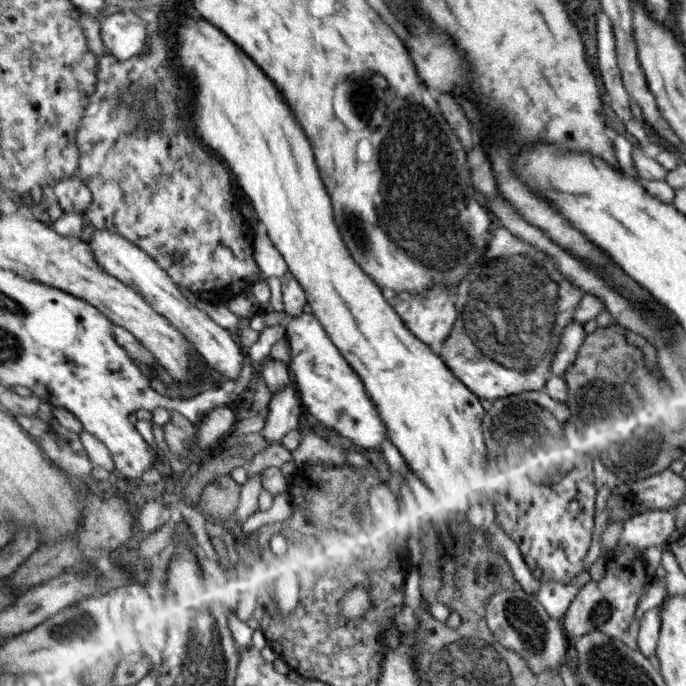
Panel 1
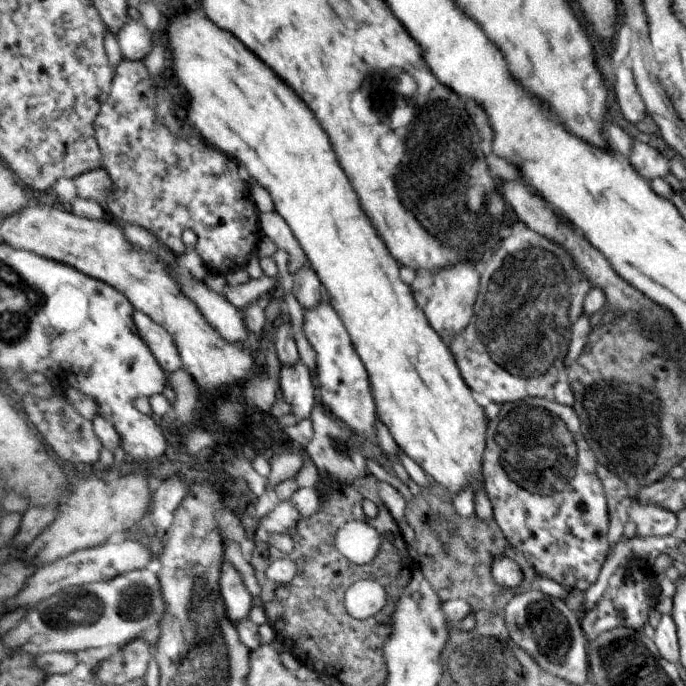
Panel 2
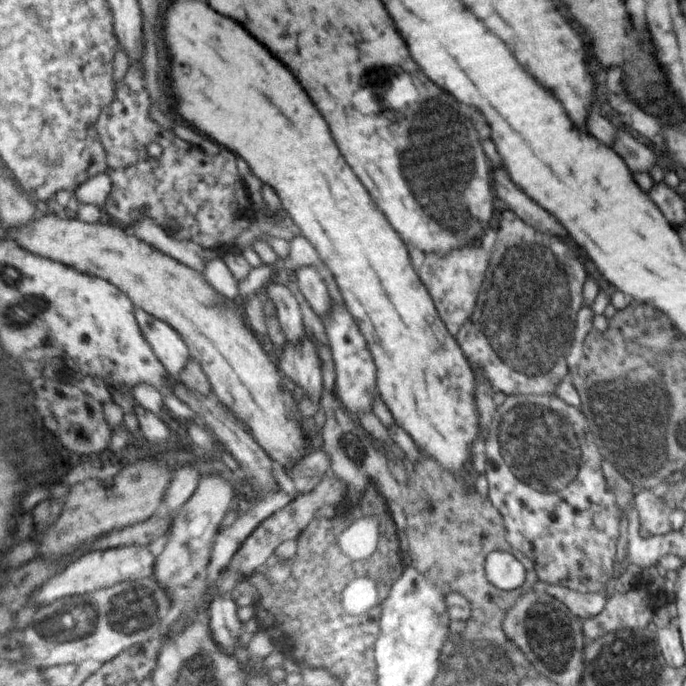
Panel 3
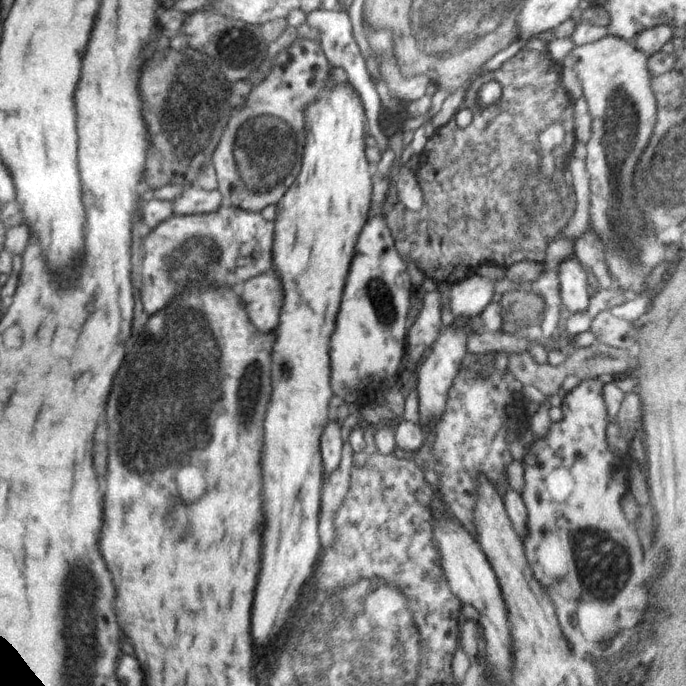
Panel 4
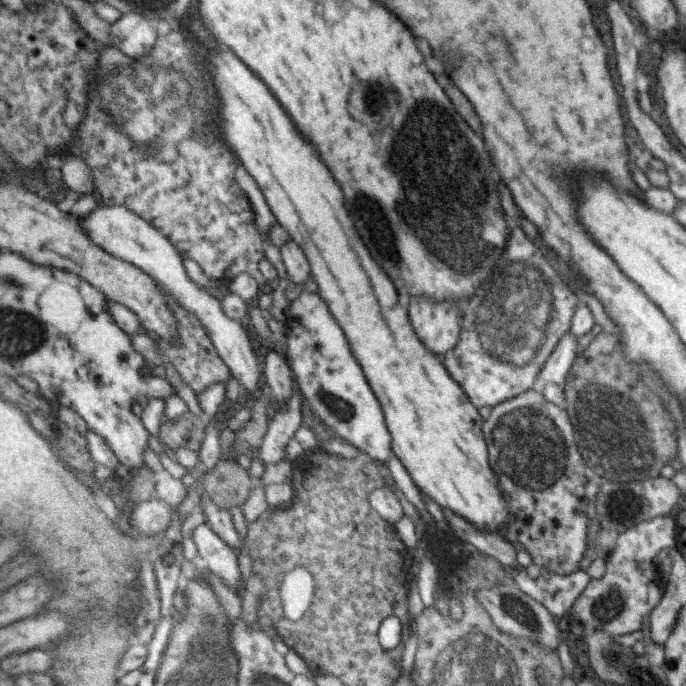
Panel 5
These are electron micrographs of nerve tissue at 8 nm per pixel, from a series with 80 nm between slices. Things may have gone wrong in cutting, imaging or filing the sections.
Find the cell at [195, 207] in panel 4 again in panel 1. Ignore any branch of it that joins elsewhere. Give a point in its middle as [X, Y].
[573, 342]

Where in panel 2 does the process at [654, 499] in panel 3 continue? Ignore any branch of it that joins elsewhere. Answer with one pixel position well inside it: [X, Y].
[651, 520]

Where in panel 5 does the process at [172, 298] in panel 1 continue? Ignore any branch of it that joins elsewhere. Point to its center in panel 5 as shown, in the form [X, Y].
[120, 232]

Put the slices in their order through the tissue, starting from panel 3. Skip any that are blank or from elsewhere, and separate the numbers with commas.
3, 2, 1, 5, 4

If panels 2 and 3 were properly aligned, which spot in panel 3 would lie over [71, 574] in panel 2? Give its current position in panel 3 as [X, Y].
[67, 583]

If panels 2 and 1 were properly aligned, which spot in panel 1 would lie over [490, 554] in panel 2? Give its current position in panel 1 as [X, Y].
[487, 551]

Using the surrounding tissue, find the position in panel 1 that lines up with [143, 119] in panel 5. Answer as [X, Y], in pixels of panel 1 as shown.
[131, 122]

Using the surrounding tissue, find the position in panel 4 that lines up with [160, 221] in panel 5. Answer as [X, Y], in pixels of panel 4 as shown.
[422, 548]

